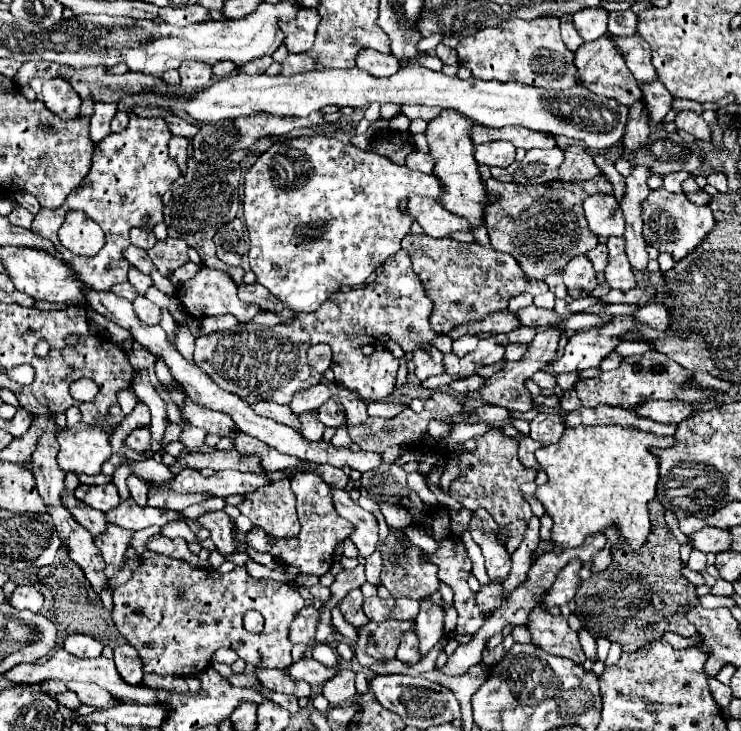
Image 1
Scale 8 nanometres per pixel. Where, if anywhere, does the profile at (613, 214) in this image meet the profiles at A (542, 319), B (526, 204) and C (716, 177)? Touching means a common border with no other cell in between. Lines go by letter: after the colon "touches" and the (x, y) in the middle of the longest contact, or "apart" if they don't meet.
A: apart
B: touches (584, 212)
C: apart

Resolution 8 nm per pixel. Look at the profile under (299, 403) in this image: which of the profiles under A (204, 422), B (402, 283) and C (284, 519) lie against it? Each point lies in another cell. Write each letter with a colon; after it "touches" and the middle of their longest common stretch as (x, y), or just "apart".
A: apart
B: touches (301, 390)
C: apart

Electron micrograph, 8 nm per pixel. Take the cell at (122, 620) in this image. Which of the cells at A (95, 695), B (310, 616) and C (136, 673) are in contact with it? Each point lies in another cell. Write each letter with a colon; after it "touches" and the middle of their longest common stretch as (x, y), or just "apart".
A: apart
B: touches (290, 626)
C: touches (140, 661)

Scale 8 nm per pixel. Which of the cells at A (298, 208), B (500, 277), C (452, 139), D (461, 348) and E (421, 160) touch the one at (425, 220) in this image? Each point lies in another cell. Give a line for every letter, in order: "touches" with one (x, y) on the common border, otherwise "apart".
A: touches (421, 196)
B: touches (435, 237)
C: touches (453, 213)
D: apart
E: apart

